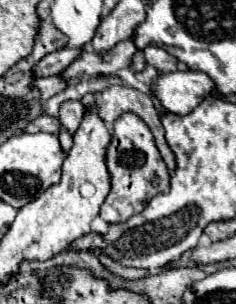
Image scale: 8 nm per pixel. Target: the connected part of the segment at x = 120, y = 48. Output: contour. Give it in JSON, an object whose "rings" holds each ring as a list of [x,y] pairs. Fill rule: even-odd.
{"rings":[[[122,41],[116,43],[114,49],[106,51],[106,53],[94,53],[90,47],[86,47],[80,55],[78,61],[74,61],[64,75],[78,81],[82,77],[96,77],[96,75],[112,75],[122,67],[130,65],[132,53],[136,51],[136,47],[132,45],[132,41]]]}

